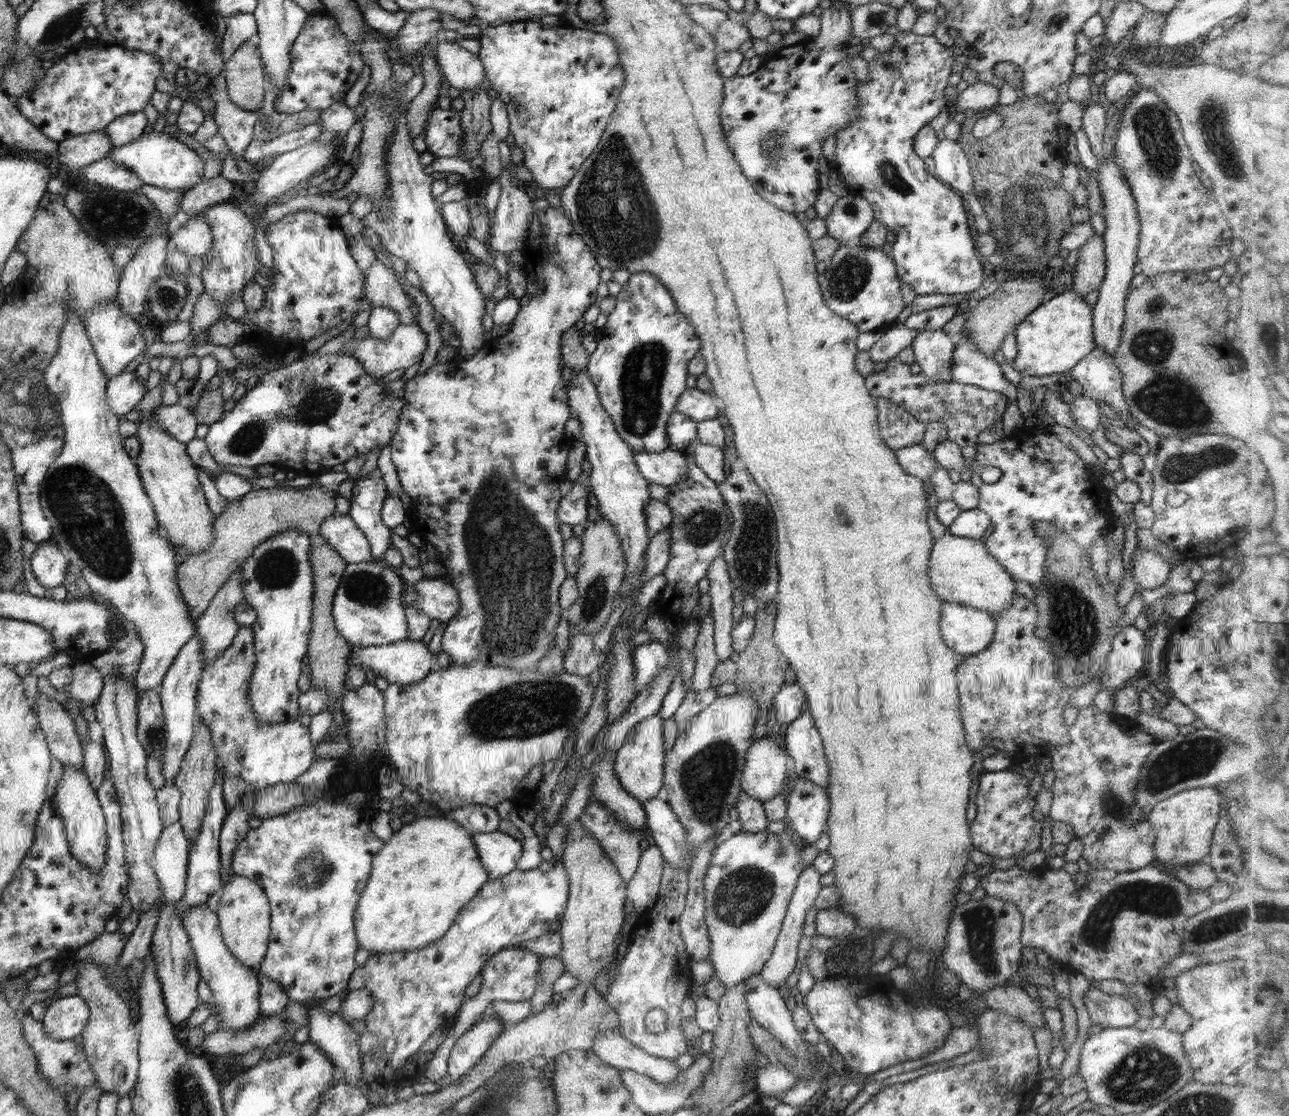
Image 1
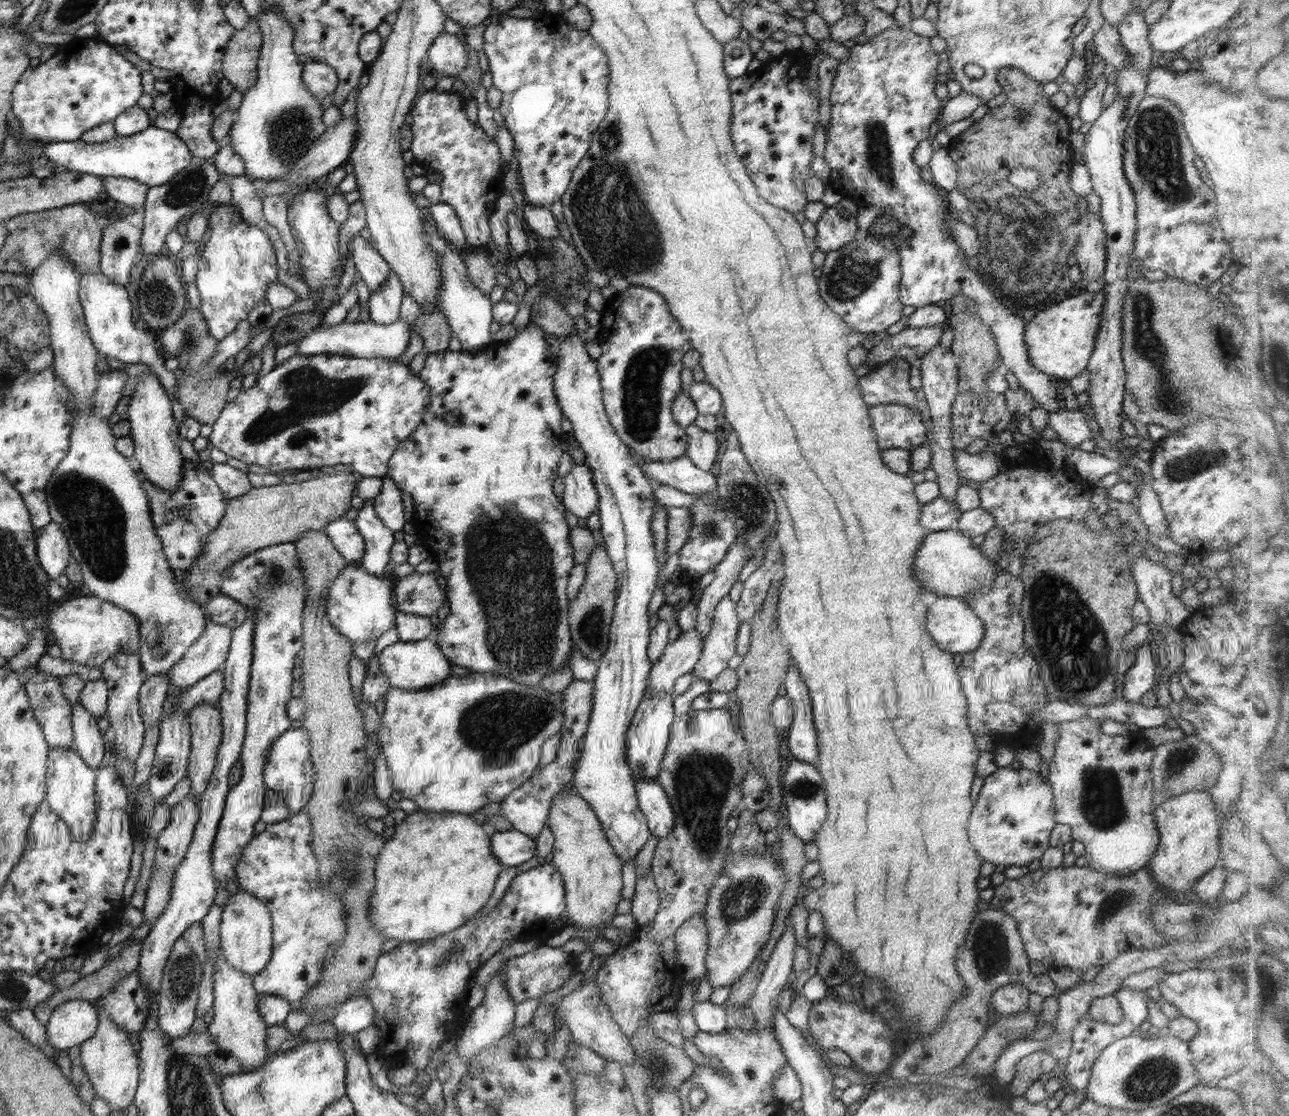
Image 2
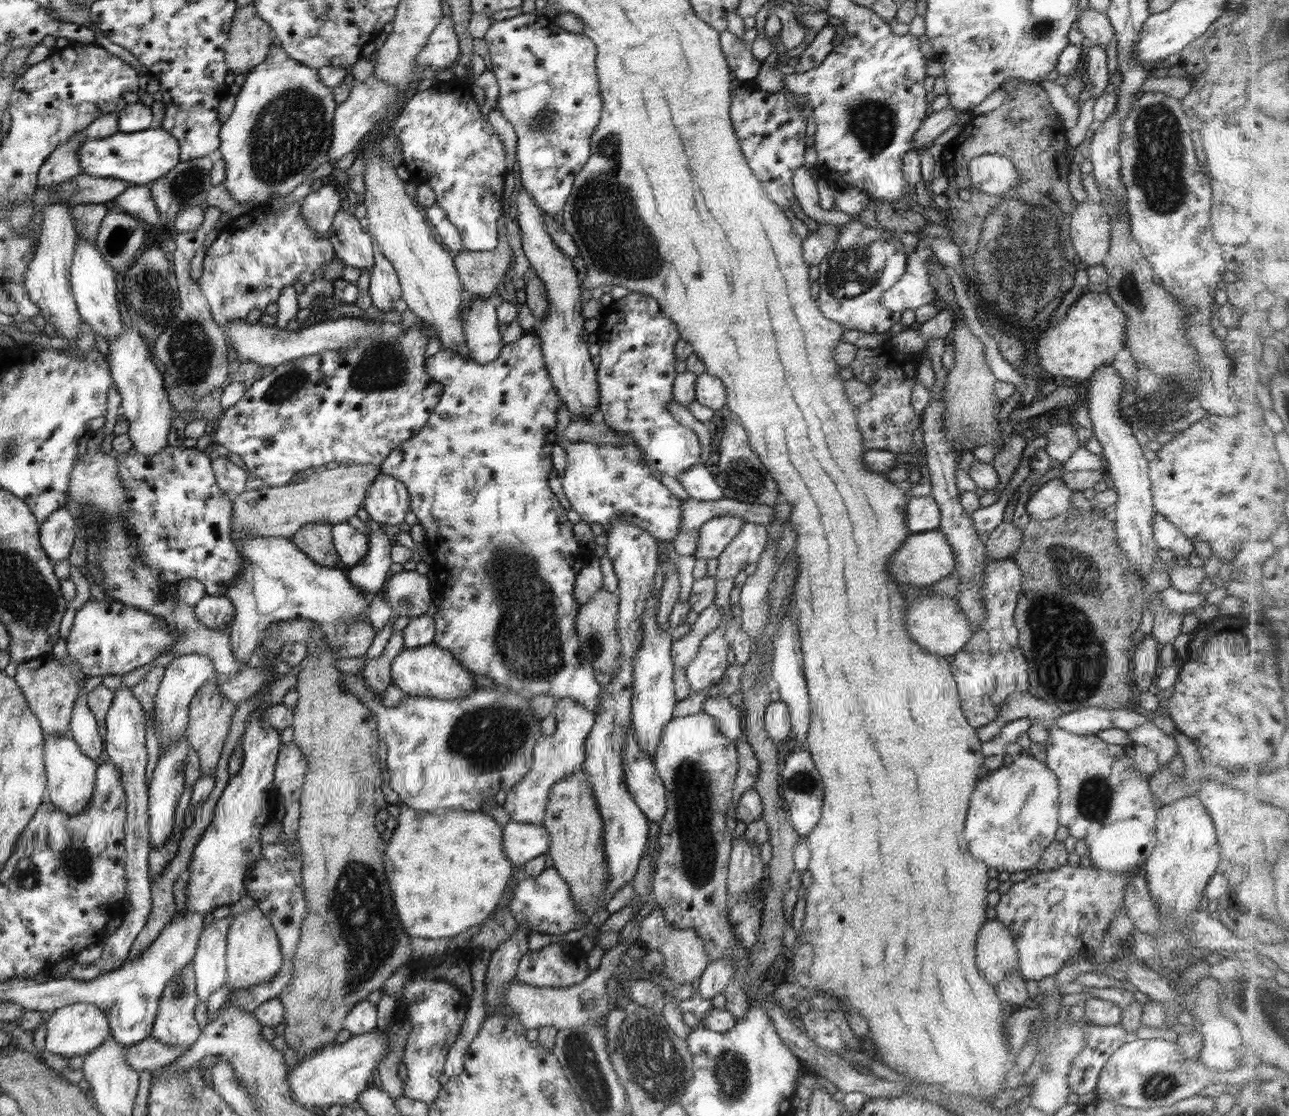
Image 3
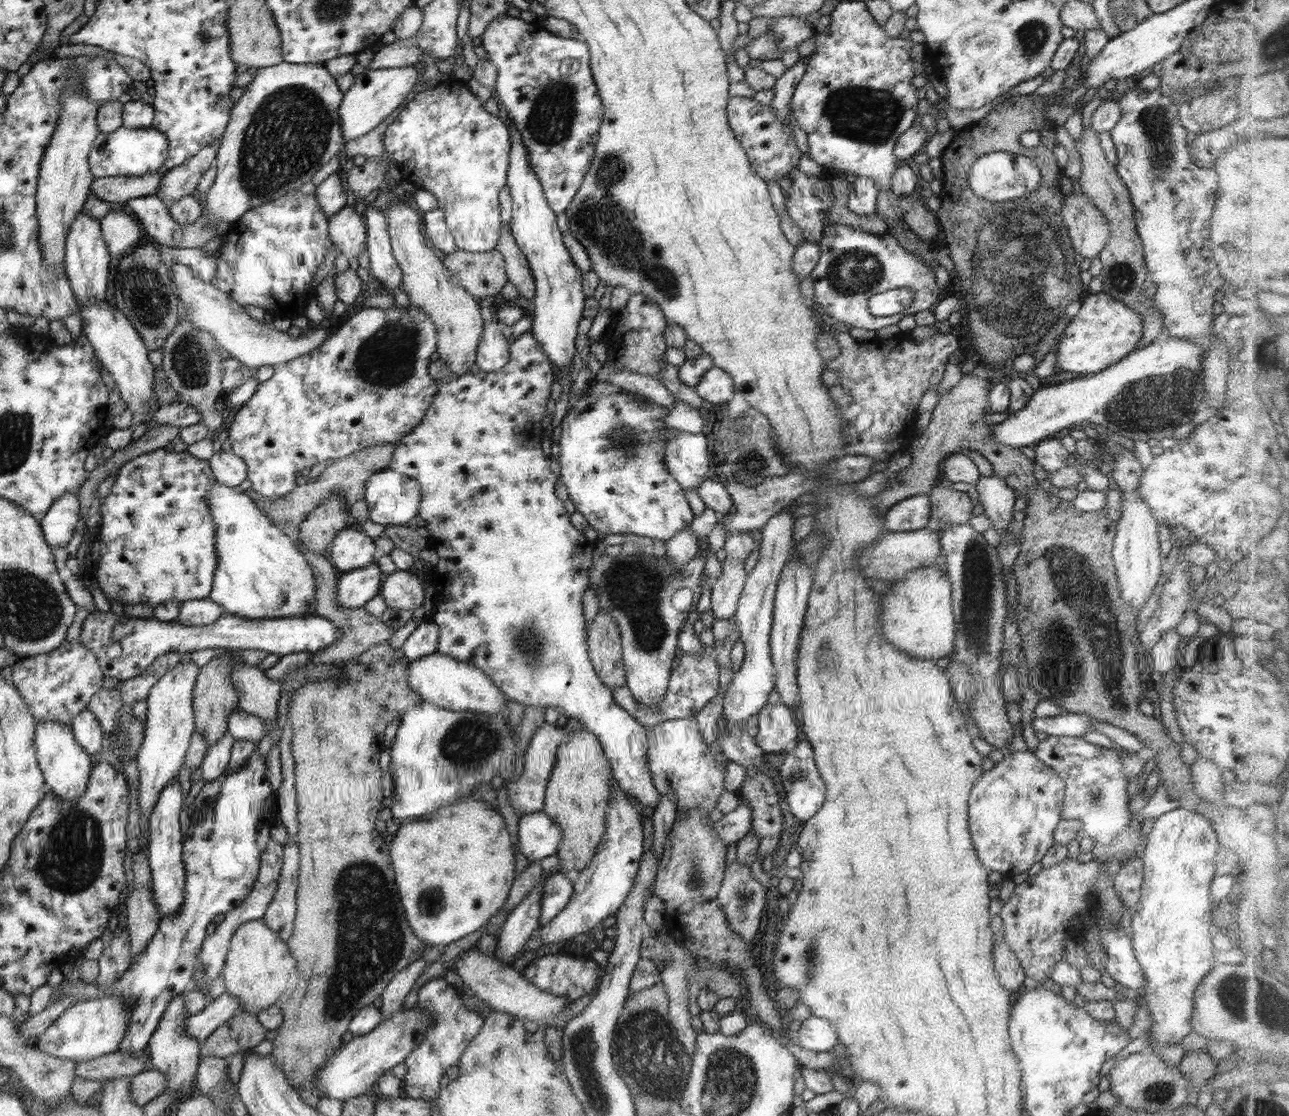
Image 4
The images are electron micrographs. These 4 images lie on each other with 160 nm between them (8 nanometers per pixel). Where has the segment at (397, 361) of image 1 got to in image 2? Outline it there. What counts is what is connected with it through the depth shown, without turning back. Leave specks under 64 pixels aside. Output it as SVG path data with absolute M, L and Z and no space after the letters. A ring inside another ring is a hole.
M398 319L392 324L357 320L354 323L344 321L337 325L328 325L328 327L319 325L304 338L296 340L296 343L299 343L298 353L306 356L338 354L360 358L398 358L406 352L406 346L410 342L410 328L406 326L406 323Z

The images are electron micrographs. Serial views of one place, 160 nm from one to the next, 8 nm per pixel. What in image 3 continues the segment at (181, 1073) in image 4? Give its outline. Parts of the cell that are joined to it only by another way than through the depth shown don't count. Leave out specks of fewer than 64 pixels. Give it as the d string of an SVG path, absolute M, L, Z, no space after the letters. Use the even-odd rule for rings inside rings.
M193 962L187 964L186 968L176 974L170 983L167 984L166 990L162 992L162 998L159 999L158 1014L154 1022L152 1037L164 1044L173 1047L192 1046L199 1040L202 1028L200 1023L194 1017L194 1010L198 1004L199 998L195 989L195 972Z

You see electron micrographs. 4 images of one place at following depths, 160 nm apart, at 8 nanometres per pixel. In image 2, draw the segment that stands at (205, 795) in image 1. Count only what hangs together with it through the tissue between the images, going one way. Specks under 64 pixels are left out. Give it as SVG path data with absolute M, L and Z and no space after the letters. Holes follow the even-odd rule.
M200 704L192 708L188 716L191 721L192 747L186 779L190 781L189 794L200 798L210 786L211 777L215 773L216 754L219 754L218 746L222 744L222 710L212 704Z

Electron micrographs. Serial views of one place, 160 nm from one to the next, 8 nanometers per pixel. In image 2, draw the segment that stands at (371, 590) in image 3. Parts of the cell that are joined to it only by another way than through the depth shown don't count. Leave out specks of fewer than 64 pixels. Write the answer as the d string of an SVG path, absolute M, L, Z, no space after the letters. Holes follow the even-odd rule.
M373 498L363 502L355 524L366 541L366 554L358 564L374 576L390 573L392 567L390 553L395 543L394 531L388 528L376 514Z

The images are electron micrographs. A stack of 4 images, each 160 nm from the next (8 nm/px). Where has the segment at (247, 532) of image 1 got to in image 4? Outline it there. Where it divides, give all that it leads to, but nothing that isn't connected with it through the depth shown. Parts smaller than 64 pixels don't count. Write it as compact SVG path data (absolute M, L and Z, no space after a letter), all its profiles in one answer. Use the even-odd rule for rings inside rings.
M398 443L380 444L374 447L364 448L362 451L356 451L354 455L350 455L344 459L338 459L333 464L326 467L325 470L314 478L309 479L306 484L296 487L294 491L281 496L279 499L269 499L259 495L254 490L249 489L248 495L251 495L258 503L259 507L266 512L267 516L274 520L274 524L283 527L283 524L300 524L307 519L307 516L319 507L323 500L332 494L341 494L347 504L348 509L357 500L364 498L367 480L371 478L375 472L382 472L390 466L390 462L394 456L394 450Z

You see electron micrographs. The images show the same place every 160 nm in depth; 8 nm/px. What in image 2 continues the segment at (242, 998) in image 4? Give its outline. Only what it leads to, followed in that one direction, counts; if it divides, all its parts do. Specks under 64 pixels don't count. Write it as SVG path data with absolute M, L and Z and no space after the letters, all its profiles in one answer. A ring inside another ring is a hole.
M240 888L238 894L230 894L223 906L220 923L220 946L227 961L242 972L256 976L267 968L273 949L273 928L270 912L263 900Z

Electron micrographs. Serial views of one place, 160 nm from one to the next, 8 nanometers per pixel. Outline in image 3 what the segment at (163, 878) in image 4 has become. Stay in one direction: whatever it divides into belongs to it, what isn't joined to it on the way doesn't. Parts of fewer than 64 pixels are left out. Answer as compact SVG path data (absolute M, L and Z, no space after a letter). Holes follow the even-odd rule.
M184 738L170 745L163 753L160 753L154 776L152 776L150 784L148 784L149 833L156 850L160 849L159 846L162 846L166 840L169 840L169 834L172 832L174 808L176 808L178 798L182 796L182 792L187 786L187 784L184 784L184 768L187 768L187 763L190 761L188 756L190 749L190 741L188 738Z

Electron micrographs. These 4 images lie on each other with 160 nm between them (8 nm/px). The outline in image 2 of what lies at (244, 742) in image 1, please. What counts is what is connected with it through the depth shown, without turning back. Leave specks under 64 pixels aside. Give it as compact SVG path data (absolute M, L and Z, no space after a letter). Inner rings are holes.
M290 728L280 738L276 739L267 752L267 766L264 767L264 778L269 789L279 790L285 795L285 803L292 812L306 808L311 802L314 791L314 770L310 764L311 739L306 729Z

